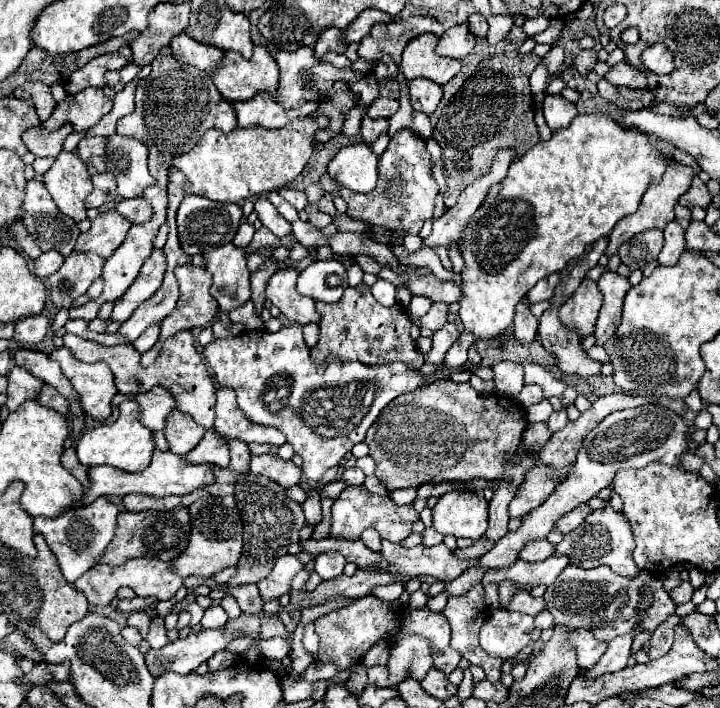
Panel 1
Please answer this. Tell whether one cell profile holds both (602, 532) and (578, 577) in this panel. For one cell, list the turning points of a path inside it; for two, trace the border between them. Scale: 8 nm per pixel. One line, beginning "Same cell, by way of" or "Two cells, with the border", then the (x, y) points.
Two cells, with the border (571, 563), (585, 569), (594, 569), (598, 566), (606, 565), (616, 574), (631, 579), (636, 577), (641, 570)

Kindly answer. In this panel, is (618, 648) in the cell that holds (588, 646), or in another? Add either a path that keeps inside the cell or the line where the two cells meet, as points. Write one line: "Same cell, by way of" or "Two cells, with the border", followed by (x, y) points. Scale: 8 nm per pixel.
Two cells, with the border (582, 672), (588, 668), (593, 668), (600, 661), (600, 658), (608, 649), (608, 643)

